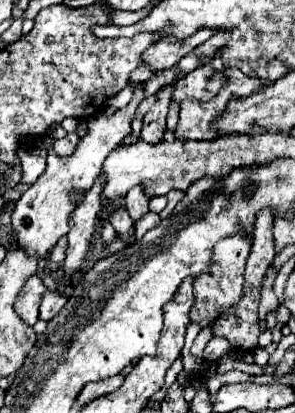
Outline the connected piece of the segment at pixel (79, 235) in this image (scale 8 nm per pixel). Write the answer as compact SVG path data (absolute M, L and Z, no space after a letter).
M102 173L70 215L70 233L66 235L68 251L66 251L66 261L64 261L66 275L76 273L78 267L86 259L86 253L90 247L90 237L92 237L94 225L96 225L94 219L96 219L98 211L102 209L102 187L104 185L106 185L106 175Z

